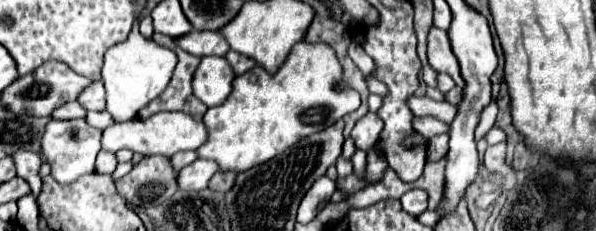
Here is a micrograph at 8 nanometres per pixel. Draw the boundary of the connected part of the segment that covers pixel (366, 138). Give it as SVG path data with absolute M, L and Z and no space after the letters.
M366 113L352 129L352 139L358 149L370 151L376 143L378 133L382 131L382 119L376 113Z

